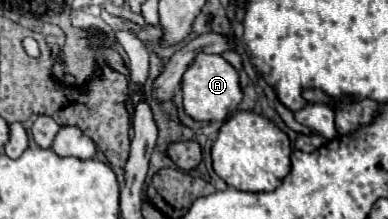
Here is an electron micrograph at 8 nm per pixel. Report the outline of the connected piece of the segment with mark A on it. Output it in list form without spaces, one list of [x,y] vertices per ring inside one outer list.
[[[198,54],[194,64],[182,76],[182,92],[184,92],[184,110],[194,120],[224,122],[226,116],[234,112],[242,102],[238,70],[230,62],[226,62],[220,54]]]

